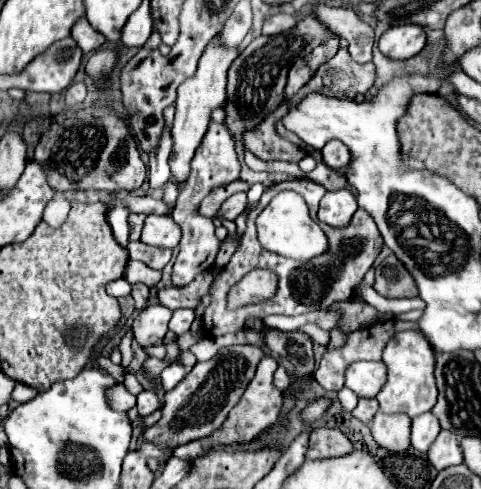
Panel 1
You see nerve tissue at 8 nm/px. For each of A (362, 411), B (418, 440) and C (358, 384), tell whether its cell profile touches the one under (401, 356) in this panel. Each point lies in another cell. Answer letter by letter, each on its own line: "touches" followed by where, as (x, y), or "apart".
A: touches (377, 403)
B: touches (421, 413)
C: touches (386, 377)

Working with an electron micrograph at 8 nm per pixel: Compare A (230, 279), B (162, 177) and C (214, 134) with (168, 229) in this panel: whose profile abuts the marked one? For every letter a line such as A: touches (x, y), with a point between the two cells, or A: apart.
A: apart
B: apart
C: touches (180, 228)

